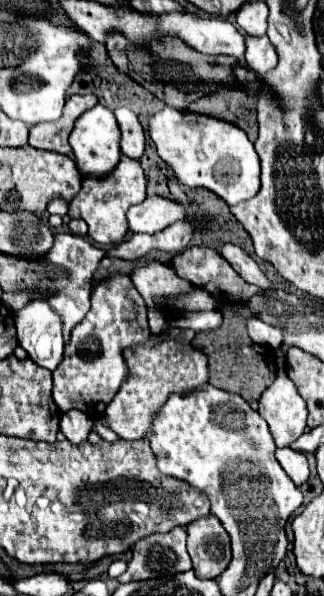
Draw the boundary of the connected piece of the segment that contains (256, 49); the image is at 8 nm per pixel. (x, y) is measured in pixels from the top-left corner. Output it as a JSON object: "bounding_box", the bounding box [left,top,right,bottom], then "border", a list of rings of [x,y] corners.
{"bounding_box":[246,36,278,76],"border":[[[268,36],[246,38],[246,64],[260,76],[270,72],[278,64],[278,54],[270,44]]]}

